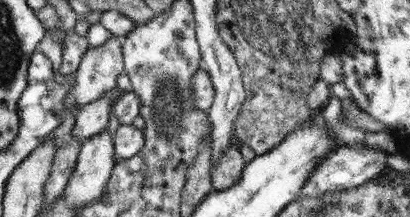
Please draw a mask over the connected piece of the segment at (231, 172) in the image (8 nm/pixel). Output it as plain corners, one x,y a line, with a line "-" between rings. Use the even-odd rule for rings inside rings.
232,144
217,164
212,165
211,183
213,189
224,190
241,181
244,168
244,160

